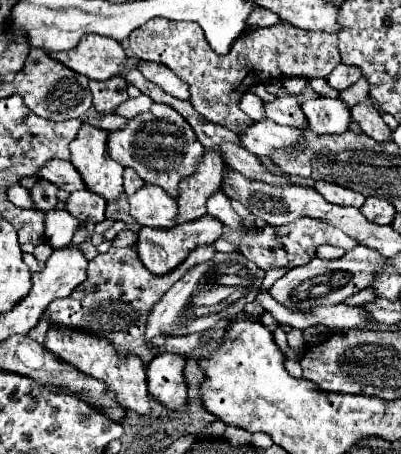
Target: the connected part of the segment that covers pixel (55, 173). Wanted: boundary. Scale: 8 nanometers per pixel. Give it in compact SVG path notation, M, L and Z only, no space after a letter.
M51 159L41 171L39 171L41 179L47 179L51 183L55 183L59 189L63 191L85 191L87 187L83 185L83 179L79 177L79 171L63 159Z

